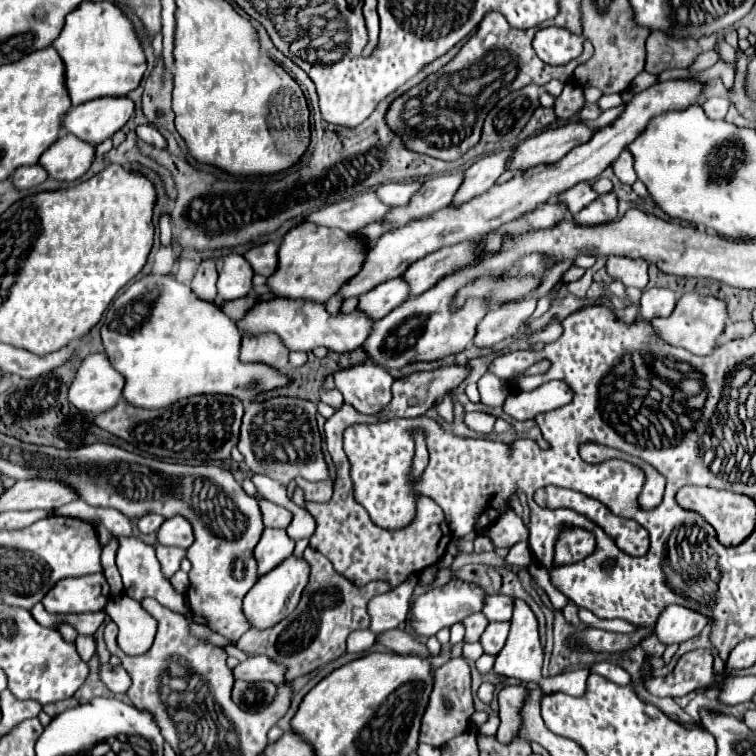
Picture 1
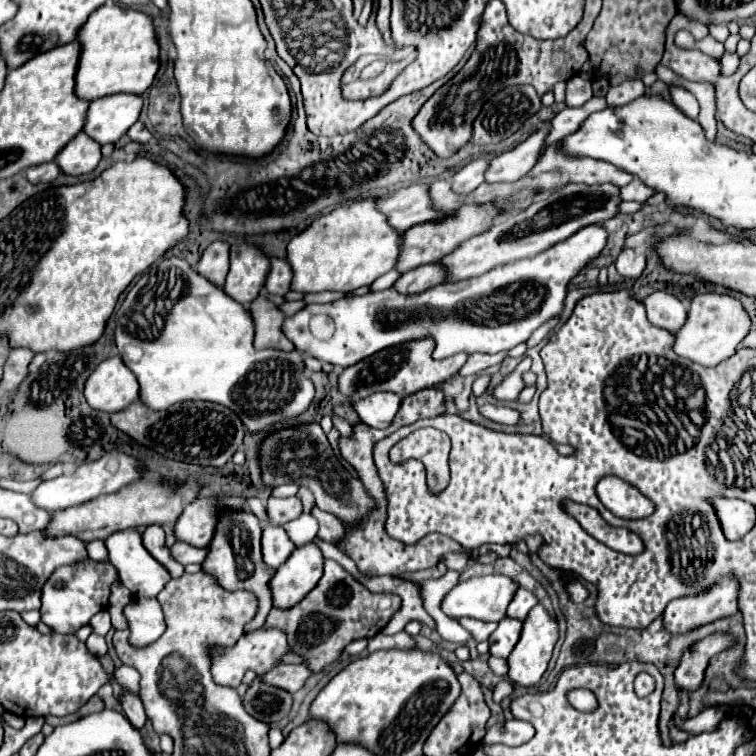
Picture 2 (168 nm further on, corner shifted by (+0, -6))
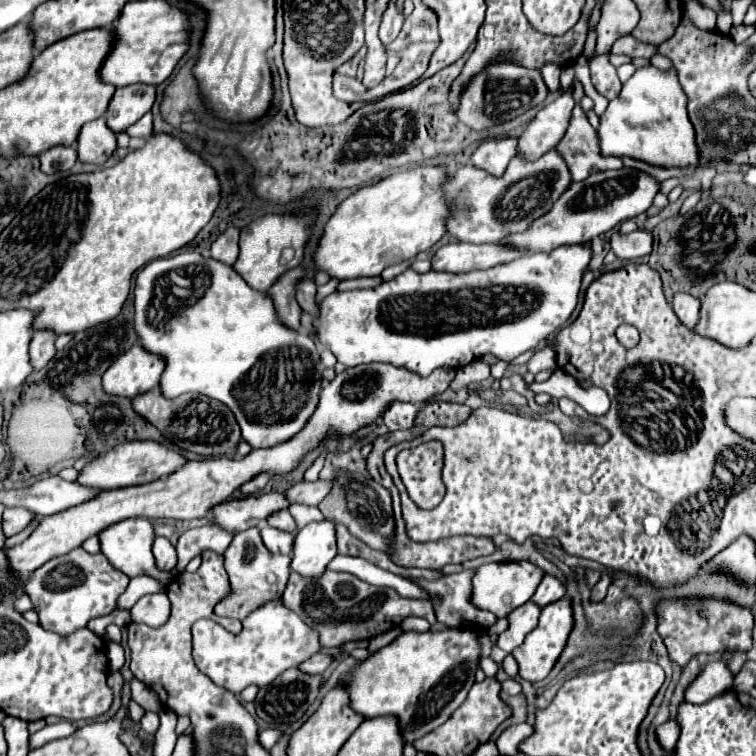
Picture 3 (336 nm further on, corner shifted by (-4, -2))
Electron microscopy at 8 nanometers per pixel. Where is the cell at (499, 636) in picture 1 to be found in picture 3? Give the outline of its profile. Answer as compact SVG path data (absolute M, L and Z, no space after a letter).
M532 600L522 604L522 608L516 608L508 620L510 620L510 628L506 632L500 634L498 638L498 648L502 648L504 652L512 652L514 648L518 648L522 644L522 640L526 638L526 634L538 624L538 616L540 616L542 608L538 604L534 604Z

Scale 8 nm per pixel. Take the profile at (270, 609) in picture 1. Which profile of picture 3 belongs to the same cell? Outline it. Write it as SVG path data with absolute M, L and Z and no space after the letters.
M332 520L312 522L296 534L290 568L302 576L320 576L336 554L336 524Z

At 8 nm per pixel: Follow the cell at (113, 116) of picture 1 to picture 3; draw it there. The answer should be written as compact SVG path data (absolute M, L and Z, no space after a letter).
M130 84L124 88L116 88L104 118L114 132L122 132L134 122L138 122L146 112L150 112L154 100L156 100L156 86Z

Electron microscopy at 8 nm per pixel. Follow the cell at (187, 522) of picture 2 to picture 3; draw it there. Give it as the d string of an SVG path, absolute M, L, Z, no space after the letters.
M268 492L258 496L246 496L242 500L228 500L216 506L210 516L214 524L220 524L226 530L240 532L246 528L262 526L268 516L274 512L286 510L290 502L286 500L284 492Z

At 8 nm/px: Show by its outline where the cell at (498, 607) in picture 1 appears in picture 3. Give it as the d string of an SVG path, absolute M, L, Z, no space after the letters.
M546 574L534 594L534 602L540 606L546 606L546 604L552 604L564 596L566 596L566 584L560 582L556 576Z

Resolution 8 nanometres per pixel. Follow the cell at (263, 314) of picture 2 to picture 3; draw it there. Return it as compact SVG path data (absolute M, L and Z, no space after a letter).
M298 266L290 272L284 272L284 276L280 276L276 284L268 290L268 294L274 300L280 320L292 330L300 328L300 316L302 316L302 308L296 302L296 284L298 280L306 278L306 274L308 270L304 266Z

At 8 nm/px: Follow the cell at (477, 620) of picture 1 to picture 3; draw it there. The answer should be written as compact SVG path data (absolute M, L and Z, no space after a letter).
M462 570L458 574L442 576L438 580L422 580L422 578L410 578L414 584L418 584L424 592L434 596L434 610L436 620L448 628L458 626L476 626L476 618L480 614L474 604L470 604L470 592L472 592L472 580L474 570Z

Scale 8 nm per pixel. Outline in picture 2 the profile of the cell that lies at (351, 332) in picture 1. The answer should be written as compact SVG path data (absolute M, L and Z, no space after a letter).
M594 224L590 228L580 228L574 236L562 240L560 244L548 248L542 254L536 254L534 258L524 258L512 264L496 266L484 276L468 278L456 284L438 284L438 288L430 288L418 296L402 296L394 288L388 288L382 292L372 292L356 298L342 298L328 304L308 304L300 312L284 320L282 332L298 352L318 358L322 362L330 362L338 368L352 366L382 348L426 336L432 336L436 340L434 348L436 360L454 356L462 350L468 354L472 352L496 354L502 350L510 350L520 342L526 342L540 324L562 312L562 302L566 296L568 282L584 268L586 262L590 262L602 252L606 240L608 240L606 228L602 224Z

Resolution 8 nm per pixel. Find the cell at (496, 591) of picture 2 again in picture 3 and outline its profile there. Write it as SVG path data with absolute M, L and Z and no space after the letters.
M500 562L500 564L484 564L476 570L476 576L472 580L474 584L474 594L472 602L482 608L490 610L498 618L508 616L514 608L522 606L534 596L534 588L538 588L540 580L544 576L544 570L538 568L532 562Z

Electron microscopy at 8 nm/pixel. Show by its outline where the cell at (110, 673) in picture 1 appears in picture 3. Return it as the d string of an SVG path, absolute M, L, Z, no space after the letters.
M146 712L146 716L142 718L140 726L142 726L144 732L148 732L148 734L156 734L156 730L158 730L158 726L160 726L160 718L158 718L158 714Z

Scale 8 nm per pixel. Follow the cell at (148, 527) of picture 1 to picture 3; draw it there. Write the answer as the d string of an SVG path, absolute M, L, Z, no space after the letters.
M158 536L152 550L154 550L156 564L158 564L158 568L160 568L162 572L168 572L170 568L176 566L176 560L178 560L178 558L176 558L176 550L174 550L174 546L172 546L166 538Z

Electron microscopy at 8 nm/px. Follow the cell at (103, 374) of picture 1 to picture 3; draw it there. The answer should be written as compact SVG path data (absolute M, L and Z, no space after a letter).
M134 344L130 350L120 354L102 376L104 390L108 394L128 398L148 392L160 384L164 364L166 362L162 356L144 350L140 344Z

